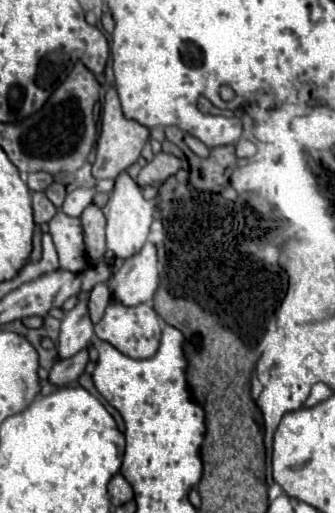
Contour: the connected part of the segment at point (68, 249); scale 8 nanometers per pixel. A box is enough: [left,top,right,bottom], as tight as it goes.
[48,212,86,272]

